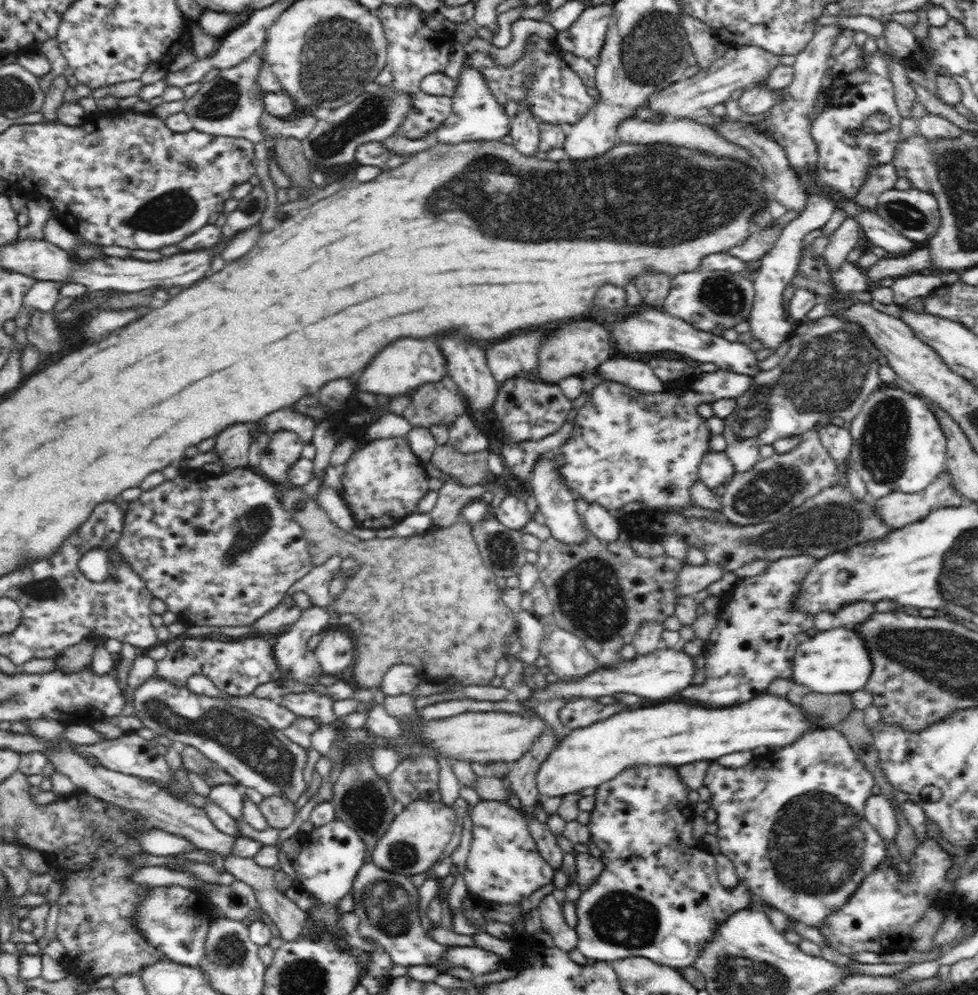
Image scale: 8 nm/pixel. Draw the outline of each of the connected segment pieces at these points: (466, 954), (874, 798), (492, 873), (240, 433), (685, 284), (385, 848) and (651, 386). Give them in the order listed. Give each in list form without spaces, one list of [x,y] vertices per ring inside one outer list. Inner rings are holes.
[[[447,946],[449,950],[442,958],[451,967],[465,967],[475,977],[498,971],[504,959],[494,952],[488,952],[478,947]]]
[[[872,795],[866,800],[864,814],[866,820],[881,836],[884,844],[895,840],[898,834],[898,821],[896,821],[896,812],[890,801],[881,795]]]
[[[481,800],[470,813],[473,837],[462,872],[469,895],[478,897],[482,904],[521,904],[538,888],[556,881],[555,870],[542,858],[518,810],[504,802]]]
[[[238,422],[215,436],[216,442],[213,449],[222,460],[223,466],[228,466],[231,470],[248,466],[248,452],[252,442],[249,428],[250,424]]]
[[[700,269],[680,272],[672,277],[671,281],[672,288],[664,302],[664,311],[686,322],[693,322],[692,325],[698,330],[721,336],[722,330],[749,320],[755,288],[753,282],[744,278],[742,273]],[[696,316],[700,320],[696,320]]]
[[[417,799],[405,806],[396,818],[391,820],[387,830],[376,842],[372,850],[371,861],[382,870],[414,876],[426,872],[439,858],[450,842],[456,828],[456,813],[454,808],[441,800]]]
[[[612,356],[596,368],[598,374],[603,374],[606,381],[620,382],[648,394],[661,393],[665,383],[654,374],[642,361],[627,359],[625,356]]]

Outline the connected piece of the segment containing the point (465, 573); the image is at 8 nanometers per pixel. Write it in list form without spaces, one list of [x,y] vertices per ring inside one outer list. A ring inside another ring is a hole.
[[[286,486],[278,491],[278,496],[283,508],[292,514],[303,529],[314,567],[324,564],[334,554],[342,559],[356,557],[358,570],[345,581],[344,589],[334,604],[336,614],[350,614],[361,622],[356,638],[356,664],[352,679],[356,687],[379,686],[384,674],[396,664],[416,666],[419,676],[428,681],[457,678],[464,687],[471,684],[488,686],[492,682],[492,678],[496,676],[496,664],[505,656],[506,636],[510,636],[515,630],[515,619],[512,610],[502,601],[495,574],[484,564],[476,540],[472,537],[474,524],[466,522],[461,514],[459,522],[449,528],[434,528],[423,535],[410,537],[395,536],[385,540],[375,537],[363,541],[333,524],[327,513],[302,488]],[[368,560],[376,560],[378,566],[366,564]],[[440,626],[446,626],[446,634],[450,632],[450,638],[444,640],[450,640],[448,644],[454,650],[444,650],[444,646],[440,648],[440,644],[436,644],[430,636],[434,634],[434,630],[440,630]],[[426,642],[436,650],[426,652]]]

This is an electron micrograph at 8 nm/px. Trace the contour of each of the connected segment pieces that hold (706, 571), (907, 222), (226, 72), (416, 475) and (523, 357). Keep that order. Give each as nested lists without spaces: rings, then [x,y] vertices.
[[[706,562],[700,566],[684,564],[675,582],[676,600],[678,597],[688,597],[702,592],[712,582],[720,580],[724,574],[723,568],[715,562]]]
[[[917,188],[884,190],[875,213],[904,237],[925,244],[940,226],[938,201],[932,193]]]
[[[262,50],[254,52],[248,60],[222,69],[218,76],[201,84],[199,90],[184,102],[184,113],[190,116],[195,130],[202,133],[232,138],[245,138],[254,144],[266,142],[261,131],[261,117],[265,112],[263,91],[257,78],[262,70]]]
[[[407,436],[370,440],[354,451],[341,469],[344,479],[340,496],[362,529],[392,528],[400,518],[415,513],[420,500],[430,491],[427,471],[410,449]]]
[[[542,330],[520,334],[506,342],[496,342],[486,350],[487,365],[496,382],[510,380],[520,370],[535,370],[538,366],[540,336]]]

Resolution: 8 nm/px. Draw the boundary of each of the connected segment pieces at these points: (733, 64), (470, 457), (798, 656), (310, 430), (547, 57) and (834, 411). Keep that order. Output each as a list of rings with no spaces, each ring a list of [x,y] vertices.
[[[728,46],[727,54],[716,58],[707,68],[691,77],[683,78],[678,82],[672,82],[670,86],[664,86],[664,90],[654,92],[648,96],[648,109],[659,116],[672,117],[674,119],[692,119],[700,108],[710,108],[718,103],[724,103],[734,90],[747,89],[756,83],[763,82],[772,69],[776,68],[780,57],[760,47],[740,46],[732,48]]]
[[[452,443],[437,444],[431,462],[460,485],[484,485],[494,479],[487,467],[488,450],[462,454]]]
[[[839,627],[813,631],[807,641],[800,643],[793,658],[791,678],[820,694],[853,693],[863,690],[872,674],[870,653],[854,628]]]
[[[293,406],[276,410],[276,412],[268,414],[259,422],[261,430],[265,430],[270,434],[289,430],[296,433],[306,444],[312,443],[315,424],[316,421],[311,416],[296,412]]]
[[[531,34],[527,39],[522,58],[511,67],[495,65],[493,60],[480,52],[473,52],[464,58],[468,67],[480,70],[488,88],[494,93],[494,99],[504,106],[508,100],[517,103],[526,101],[531,112],[541,122],[569,127],[577,124],[595,104],[595,99],[588,95],[588,87],[582,83],[574,70],[563,60],[557,48],[557,40],[546,41]]]
[[[829,315],[817,320],[806,320],[797,323],[790,339],[791,347],[778,366],[772,369],[762,369],[753,378],[752,386],[739,396],[737,408],[730,418],[724,421],[724,441],[727,442],[724,453],[733,463],[735,473],[751,470],[753,462],[759,456],[759,446],[772,444],[779,438],[798,437],[806,431],[812,431],[818,422],[839,415],[848,424],[860,414],[860,406],[868,402],[868,394],[883,387],[877,367],[884,358],[869,342],[862,326],[852,321],[844,321],[842,317]]]

